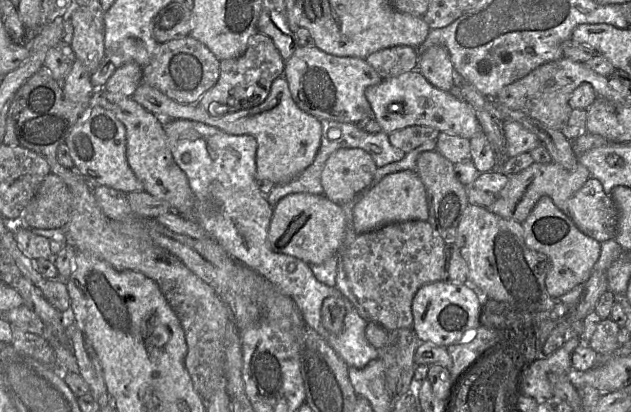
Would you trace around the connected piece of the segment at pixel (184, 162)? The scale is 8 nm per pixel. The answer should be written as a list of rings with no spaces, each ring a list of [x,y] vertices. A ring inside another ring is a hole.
[[[185,119],[164,123],[167,142],[175,162],[187,175],[195,196],[192,217],[236,261],[268,279],[283,294],[294,300],[303,318],[320,334],[348,367],[363,368],[379,357],[378,350],[365,337],[368,323],[348,299],[346,315],[339,334],[330,333],[321,321],[323,300],[329,296],[345,298],[334,286],[319,282],[309,264],[294,256],[274,252],[268,242],[273,207],[261,193],[256,180],[257,141],[252,135],[232,135],[216,127]]]

